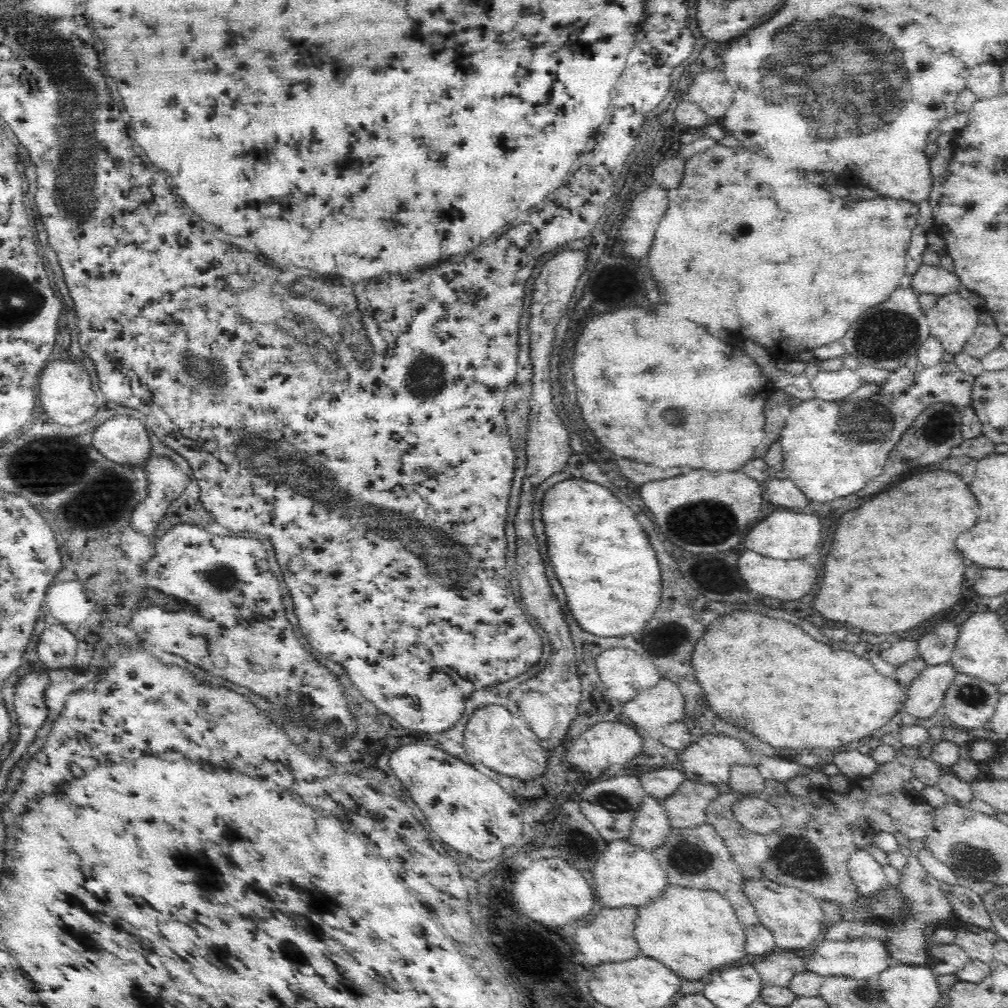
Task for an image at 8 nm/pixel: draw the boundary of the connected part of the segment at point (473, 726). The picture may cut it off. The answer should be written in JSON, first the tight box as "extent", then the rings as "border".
{"extent":[464,704,546,780],"border":[[[486,704],[478,708],[466,724],[464,730],[464,748],[466,752],[484,762],[488,768],[512,776],[512,778],[522,778],[522,780],[532,780],[544,774],[546,766],[546,749],[538,743],[526,737],[512,725],[514,716],[512,712],[501,704]]]}

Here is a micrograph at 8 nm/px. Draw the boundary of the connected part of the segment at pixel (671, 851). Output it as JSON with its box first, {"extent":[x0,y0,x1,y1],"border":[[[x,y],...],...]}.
{"extent":[652,822,759,928],"border":[[[706,822],[696,825],[694,828],[671,827],[666,834],[664,844],[660,844],[652,853],[654,853],[660,868],[664,869],[667,885],[704,888],[704,890],[719,892],[730,901],[743,928],[759,924],[756,908],[752,906],[742,891],[745,878],[732,859],[724,839],[718,835],[718,831],[712,825]]]}

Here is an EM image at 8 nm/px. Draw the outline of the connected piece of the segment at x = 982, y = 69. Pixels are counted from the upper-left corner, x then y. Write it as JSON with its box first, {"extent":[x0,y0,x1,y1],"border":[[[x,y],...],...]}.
{"extent":[967,62,1002,100],"border":[[[993,62],[976,64],[969,69],[967,88],[976,96],[977,100],[985,100],[1000,95],[1002,88],[1002,69]]]}

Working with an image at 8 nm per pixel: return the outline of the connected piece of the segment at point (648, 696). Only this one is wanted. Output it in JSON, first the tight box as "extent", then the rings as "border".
{"extent":[622,677,684,733],"border":[[[662,677],[656,686],[638,692],[632,700],[623,703],[622,718],[625,722],[634,724],[636,728],[657,733],[668,724],[672,724],[678,720],[682,721],[684,710],[684,695],[680,692],[678,685],[670,679]]]}

